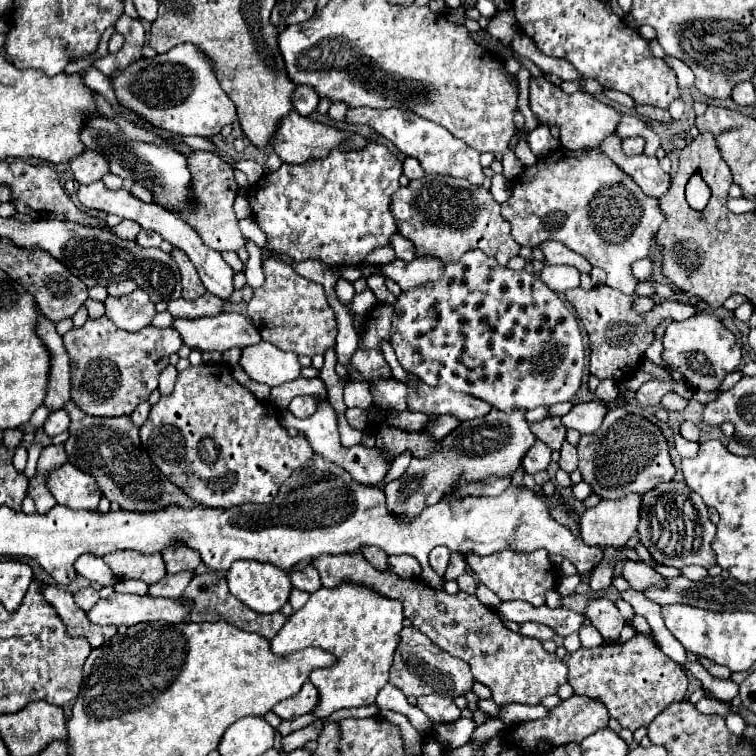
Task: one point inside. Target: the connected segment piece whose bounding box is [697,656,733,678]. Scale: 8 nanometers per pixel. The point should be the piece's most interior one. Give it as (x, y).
(714, 669)

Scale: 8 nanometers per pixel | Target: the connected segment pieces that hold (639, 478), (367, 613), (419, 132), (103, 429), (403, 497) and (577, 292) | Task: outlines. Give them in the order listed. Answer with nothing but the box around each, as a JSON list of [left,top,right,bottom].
[[577,406,675,500],[271,584,403,720],[345,108,485,186],[63,400,201,512],[385,410,535,518],[565,286,695,382]]

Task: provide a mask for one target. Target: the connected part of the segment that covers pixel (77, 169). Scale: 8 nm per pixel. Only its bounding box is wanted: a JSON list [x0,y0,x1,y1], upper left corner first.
[69,150,109,184]

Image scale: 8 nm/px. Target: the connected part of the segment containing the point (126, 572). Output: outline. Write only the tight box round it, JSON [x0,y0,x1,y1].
[103,550,167,584]

